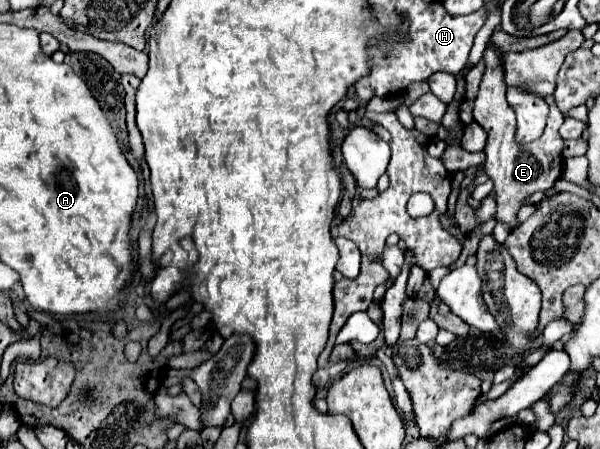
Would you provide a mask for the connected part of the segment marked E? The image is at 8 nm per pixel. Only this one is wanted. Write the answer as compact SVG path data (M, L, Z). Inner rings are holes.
M491 46L485 50L483 58L485 58L487 68L485 68L485 74L481 80L479 96L473 106L473 118L481 128L485 128L485 134L487 134L487 144L483 148L483 152L485 152L483 170L495 184L493 192L495 192L497 212L493 218L497 222L507 224L513 230L519 226L517 212L525 204L525 200L529 196L533 196L535 192L551 190L563 174L563 156L561 156L563 138L559 144L559 126L563 124L565 116L559 112L559 108L555 104L551 104L551 112L548 114L542 136L527 144L515 144L515 112L511 110L511 106L505 100L507 86L503 82L503 66L499 64L497 56L499 56L499 52L495 52ZM559 156L561 156L561 162L559 162Z

